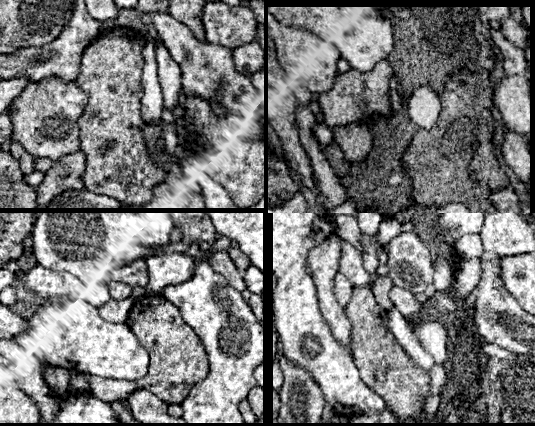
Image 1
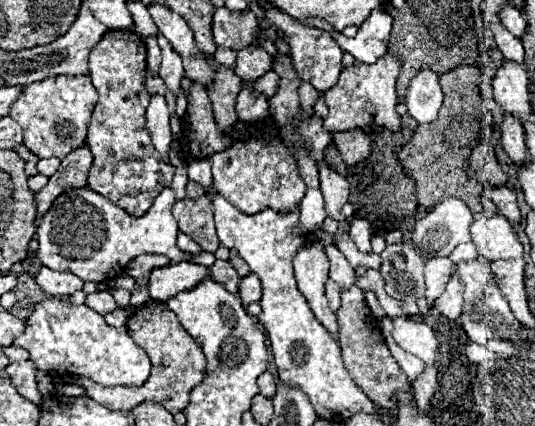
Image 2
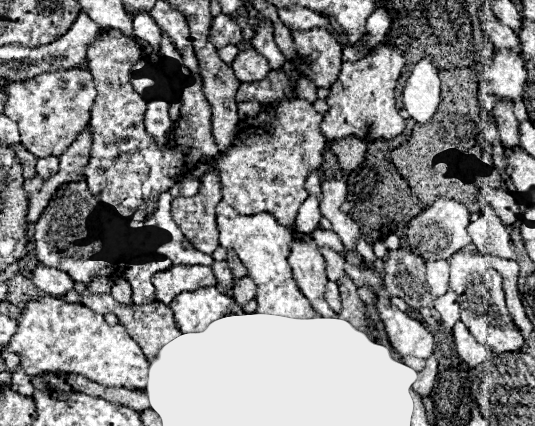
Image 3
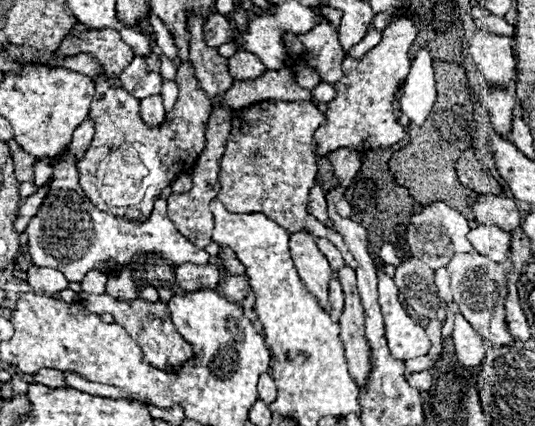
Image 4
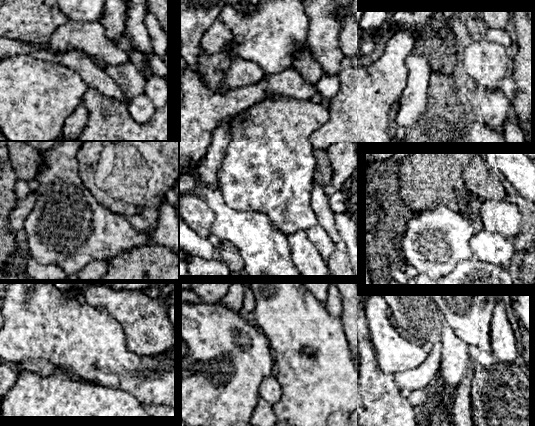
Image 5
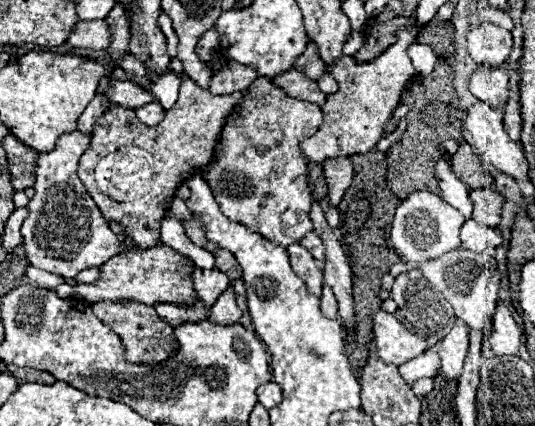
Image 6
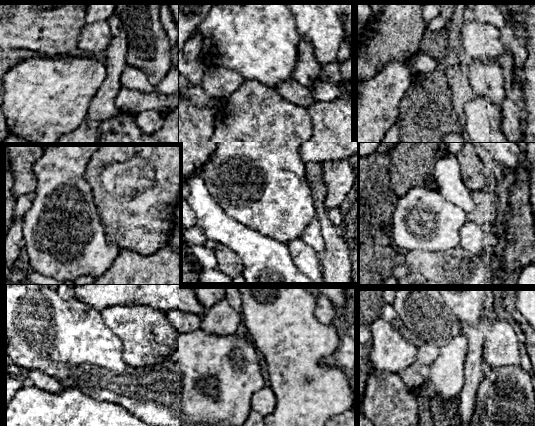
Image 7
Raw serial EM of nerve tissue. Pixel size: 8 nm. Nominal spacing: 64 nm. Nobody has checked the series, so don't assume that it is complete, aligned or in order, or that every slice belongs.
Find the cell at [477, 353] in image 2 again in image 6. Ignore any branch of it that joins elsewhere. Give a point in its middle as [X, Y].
[456, 347]

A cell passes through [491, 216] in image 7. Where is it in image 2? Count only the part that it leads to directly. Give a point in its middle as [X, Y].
[505, 199]

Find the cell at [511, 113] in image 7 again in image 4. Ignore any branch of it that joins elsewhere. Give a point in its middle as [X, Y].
[523, 141]

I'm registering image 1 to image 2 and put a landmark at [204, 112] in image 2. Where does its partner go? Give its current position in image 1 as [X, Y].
[197, 110]

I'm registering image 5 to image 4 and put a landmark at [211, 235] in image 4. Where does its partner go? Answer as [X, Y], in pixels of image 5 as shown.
[216, 230]

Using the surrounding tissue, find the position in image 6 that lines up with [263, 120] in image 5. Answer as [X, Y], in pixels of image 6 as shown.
[261, 120]

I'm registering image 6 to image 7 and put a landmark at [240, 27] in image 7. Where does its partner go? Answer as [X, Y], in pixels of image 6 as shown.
[249, 28]

